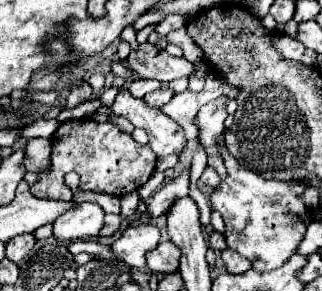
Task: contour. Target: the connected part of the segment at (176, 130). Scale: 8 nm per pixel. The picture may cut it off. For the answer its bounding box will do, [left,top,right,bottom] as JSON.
[110,88,186,156]

